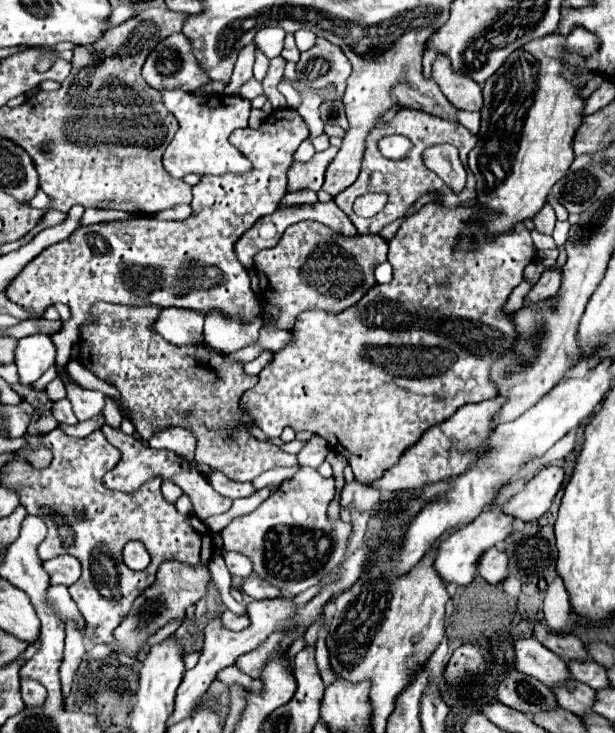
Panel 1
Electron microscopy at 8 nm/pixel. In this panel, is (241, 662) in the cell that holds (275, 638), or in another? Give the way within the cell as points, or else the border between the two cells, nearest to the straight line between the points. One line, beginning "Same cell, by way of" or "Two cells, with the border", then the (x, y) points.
Same cell, by way of (243, 662)

